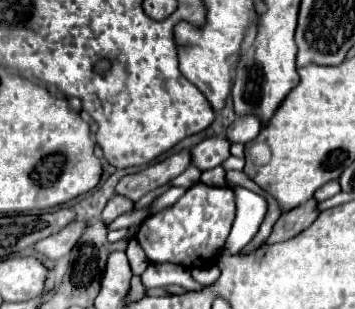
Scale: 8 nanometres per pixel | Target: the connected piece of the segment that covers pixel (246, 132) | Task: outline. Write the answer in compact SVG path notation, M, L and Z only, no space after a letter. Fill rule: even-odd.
M243 116L243 118L237 118L225 130L225 138L231 144L249 144L257 138L259 130L261 130L261 122L255 116Z

